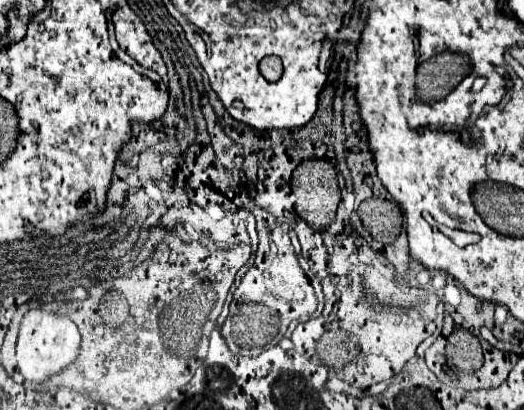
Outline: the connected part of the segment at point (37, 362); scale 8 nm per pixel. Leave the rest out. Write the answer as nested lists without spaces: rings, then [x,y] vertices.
[[[29,311],[23,317],[17,339],[17,365],[27,381],[45,383],[51,377],[59,375],[65,367],[75,363],[75,359],[79,357],[79,349],[81,349],[81,333],[69,317],[47,311]]]

